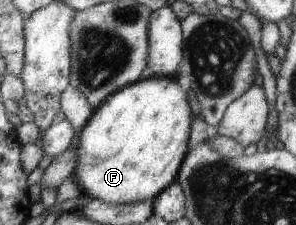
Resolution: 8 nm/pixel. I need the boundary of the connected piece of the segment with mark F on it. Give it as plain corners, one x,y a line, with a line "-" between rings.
140,77
111,93
83,123
79,131
78,145
74,148
76,165
72,177
80,189
83,199
92,198
110,205
138,203
153,199
172,180
186,155
186,144
190,134
192,112
188,105
187,92
181,89
177,77

